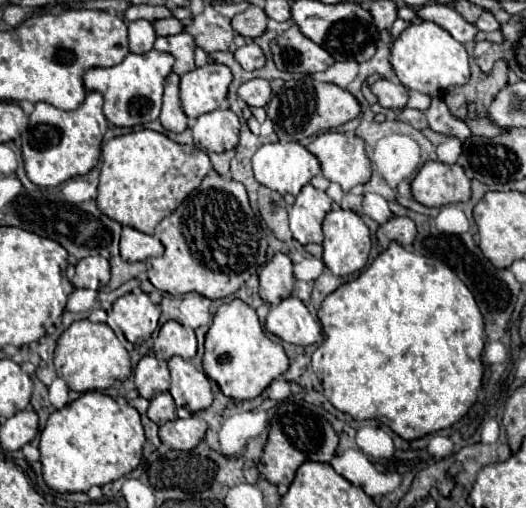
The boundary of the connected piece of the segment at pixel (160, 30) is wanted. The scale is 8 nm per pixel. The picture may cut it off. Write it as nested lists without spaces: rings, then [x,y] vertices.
[[[167,17],[167,19],[159,19],[153,23],[153,29],[159,37],[169,37],[169,35],[177,35],[183,31],[183,25],[175,19],[175,17]]]

